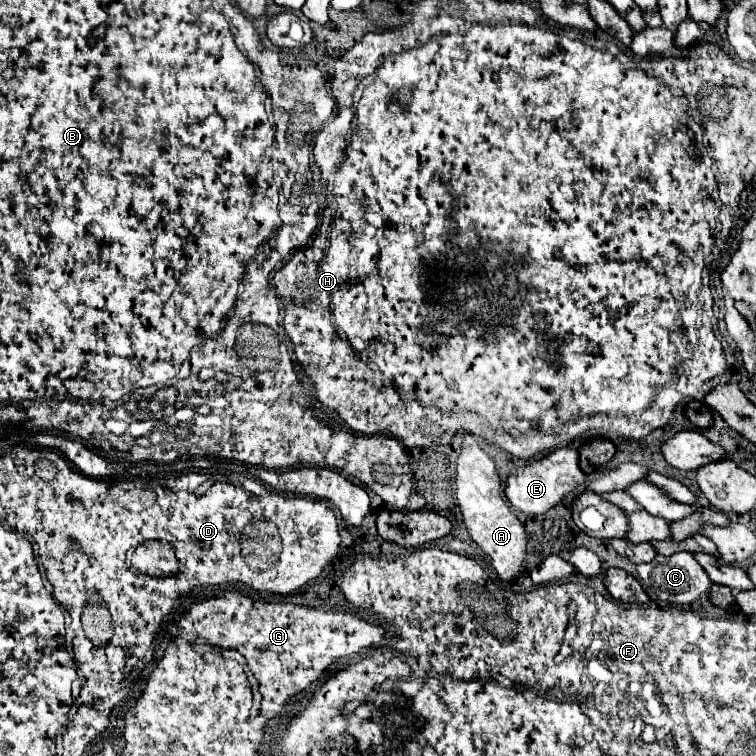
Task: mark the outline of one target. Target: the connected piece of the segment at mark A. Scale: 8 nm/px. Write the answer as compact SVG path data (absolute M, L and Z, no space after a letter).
M466 435L462 453L456 461L456 499L464 517L464 523L478 543L478 547L492 559L492 565L502 581L512 581L520 575L526 559L528 535L518 517L510 511L506 499L502 499L502 483L496 473L494 461L480 449L474 435Z

